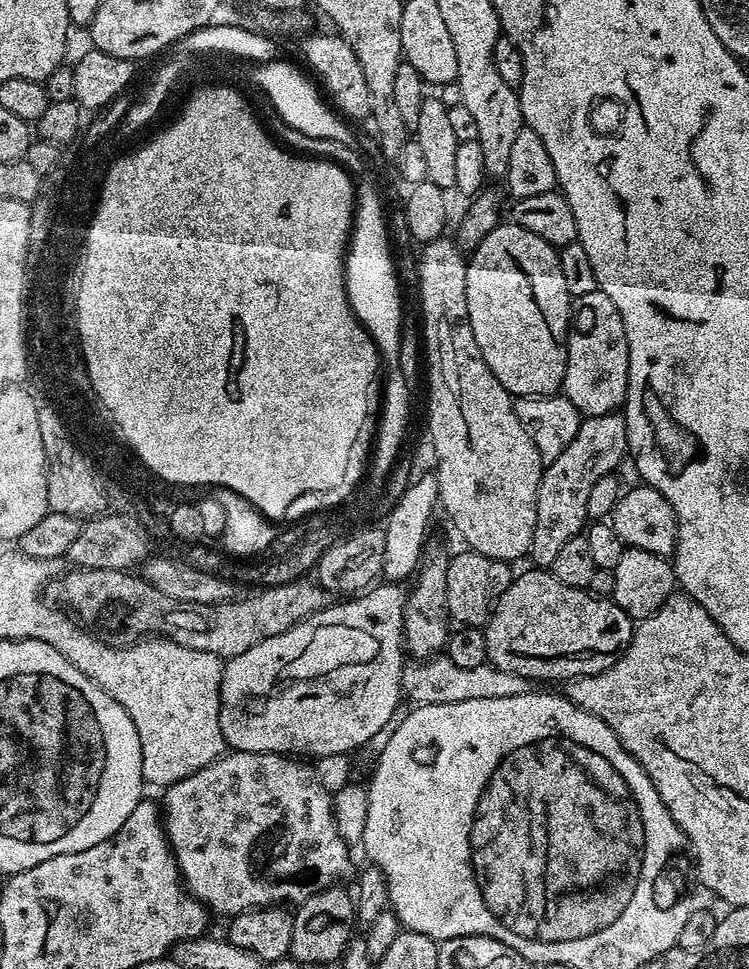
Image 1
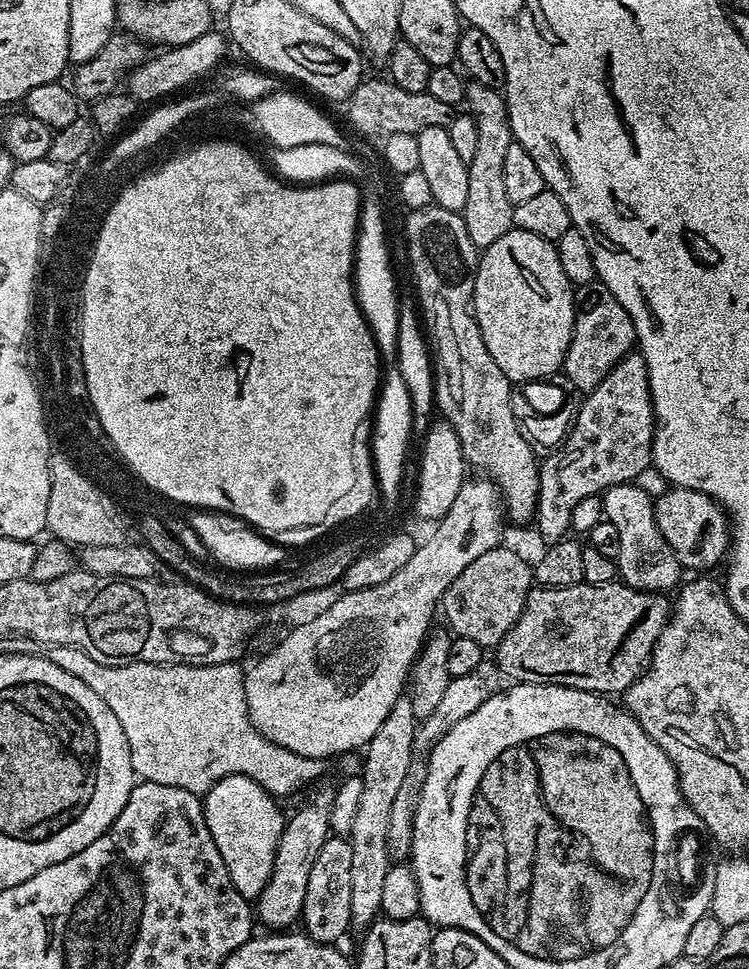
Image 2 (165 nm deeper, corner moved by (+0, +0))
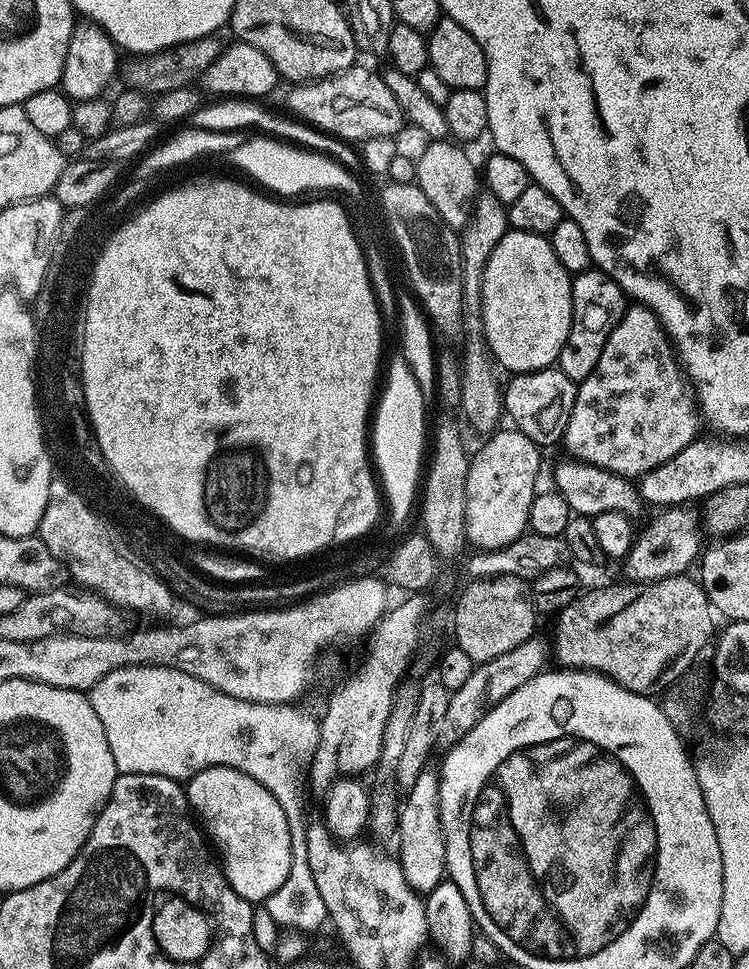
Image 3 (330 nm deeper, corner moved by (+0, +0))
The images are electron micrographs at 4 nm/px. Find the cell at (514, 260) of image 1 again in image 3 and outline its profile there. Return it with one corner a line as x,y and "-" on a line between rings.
509,230
502,242
494,246
494,254
490,254
490,262
486,262
480,283
478,320
484,323
482,335
493,361
501,369
504,367
508,374
541,372
559,361
560,351
562,346
566,346
572,325
572,276
562,266
562,262
558,262
558,254
554,254
548,236

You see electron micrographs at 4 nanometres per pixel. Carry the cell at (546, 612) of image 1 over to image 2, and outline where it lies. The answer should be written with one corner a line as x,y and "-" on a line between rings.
613,582
610,584
575,584
574,586
566,586
565,588
541,588
533,587
525,600
525,606
518,615
518,620
514,622
505,637
502,638
494,648
494,663
505,677
509,676
509,681
517,684
557,684
558,686
566,686
574,690
582,690
583,692
594,692
597,694
623,694
627,692
628,687
633,684
636,679
644,672
648,666
648,660
652,656
654,646
658,642
658,634
662,634
662,630
668,624
670,615
670,600
667,595
658,592
643,592
637,588
623,582

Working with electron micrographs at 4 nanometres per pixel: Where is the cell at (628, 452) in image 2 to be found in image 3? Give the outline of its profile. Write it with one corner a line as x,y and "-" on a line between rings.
633,303
631,306
625,307
618,326
614,326
610,338
606,338
606,346
602,346
602,358
598,358
598,366
594,366
594,370
586,379
579,381
576,397
574,398
574,406
570,414
570,422
564,431
562,444
563,447
568,447
568,452
572,455
569,457
573,461
581,464
593,464
602,470
613,472
619,476
639,478
645,476
648,472
653,472
658,466
662,466
662,462
670,462
670,458
674,458
674,454
678,454
687,444
691,444
693,440
697,439
696,420
698,424
698,408
694,403
693,393
686,383
686,377
677,361
668,335
664,333
664,328
658,322
656,315
645,304

